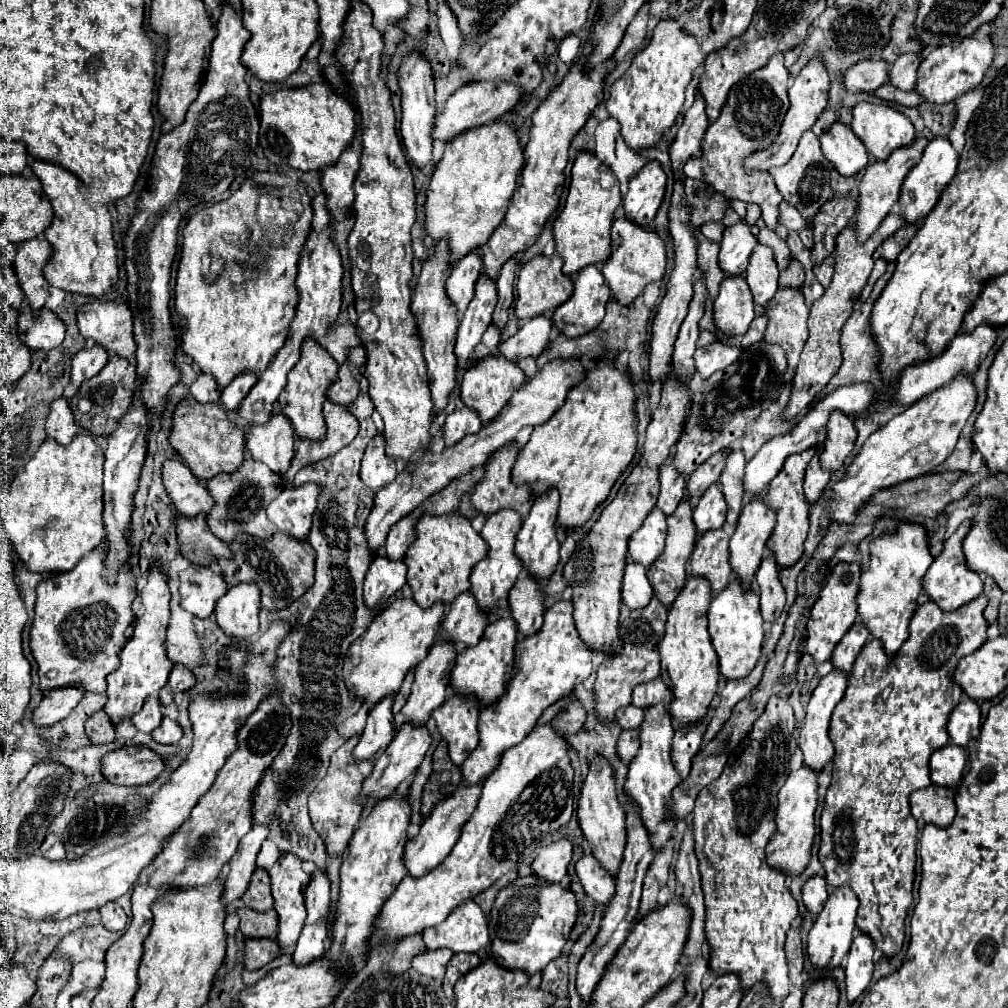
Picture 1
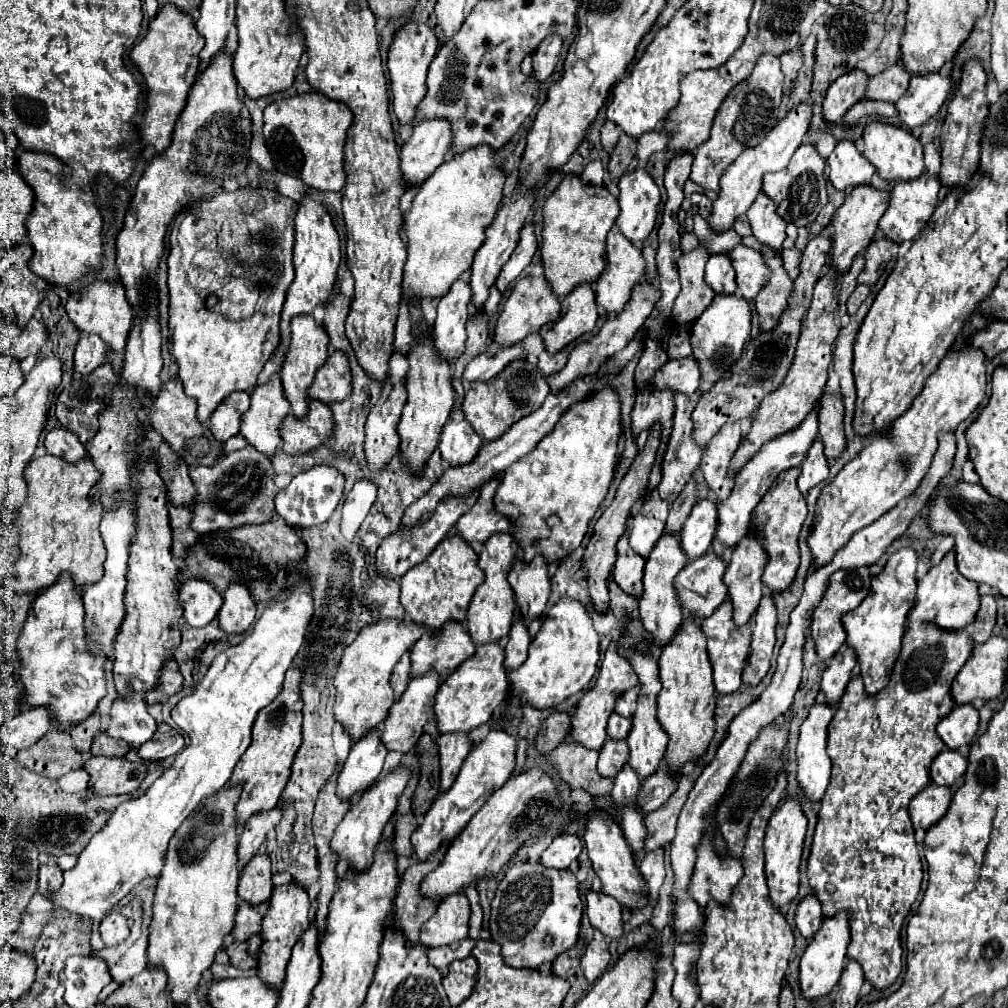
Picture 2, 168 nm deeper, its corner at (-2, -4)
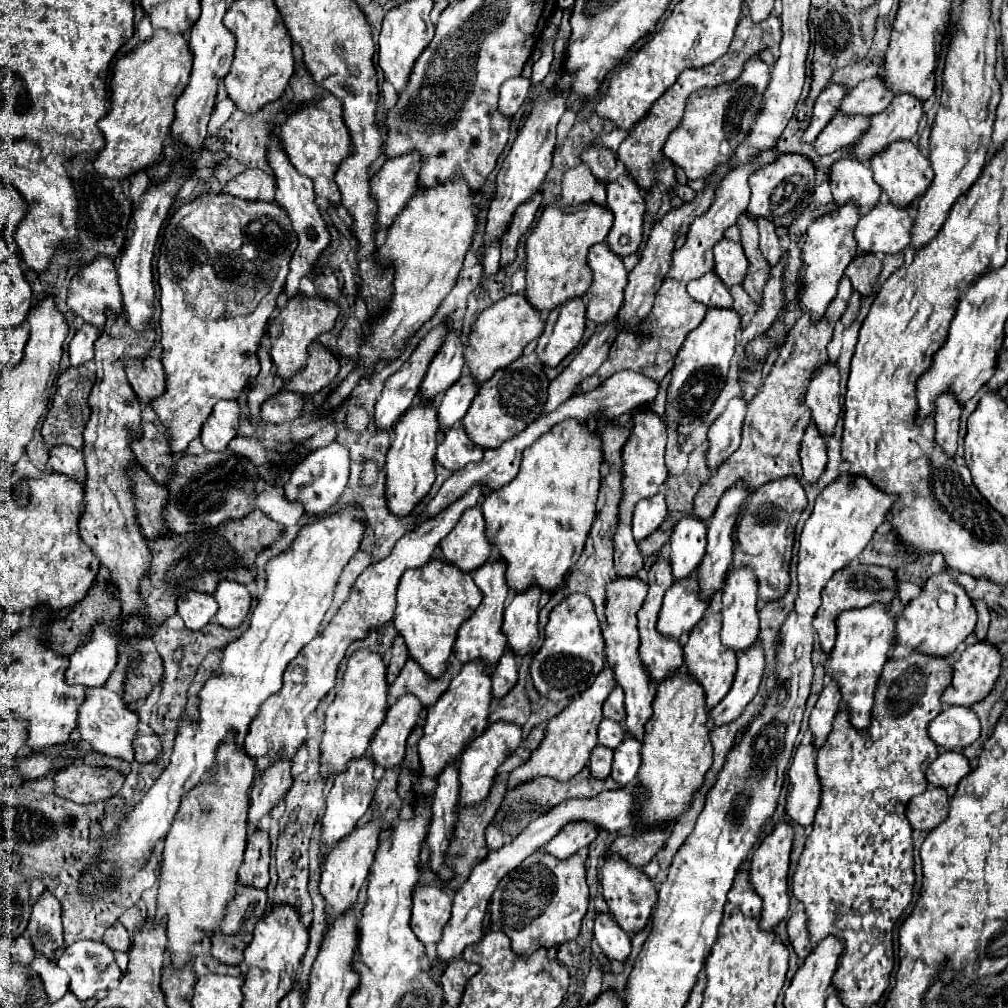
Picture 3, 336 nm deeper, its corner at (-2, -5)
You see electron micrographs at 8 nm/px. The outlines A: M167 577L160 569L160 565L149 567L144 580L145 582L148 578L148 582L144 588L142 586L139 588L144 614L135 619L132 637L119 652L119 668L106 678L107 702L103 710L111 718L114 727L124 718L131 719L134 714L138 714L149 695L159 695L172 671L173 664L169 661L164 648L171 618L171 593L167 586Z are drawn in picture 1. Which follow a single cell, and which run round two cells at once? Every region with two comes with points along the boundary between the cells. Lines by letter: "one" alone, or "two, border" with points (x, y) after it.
A: one

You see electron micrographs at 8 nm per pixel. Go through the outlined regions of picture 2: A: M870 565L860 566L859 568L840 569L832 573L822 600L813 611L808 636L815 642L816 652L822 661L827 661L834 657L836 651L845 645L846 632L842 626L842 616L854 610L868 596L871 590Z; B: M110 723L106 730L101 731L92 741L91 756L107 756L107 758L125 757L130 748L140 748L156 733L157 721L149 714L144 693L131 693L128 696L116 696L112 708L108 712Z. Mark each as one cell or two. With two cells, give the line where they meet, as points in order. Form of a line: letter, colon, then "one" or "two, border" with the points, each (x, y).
A: one
B: two, border (103, 732), (118, 740), (123, 740), (130, 747)

